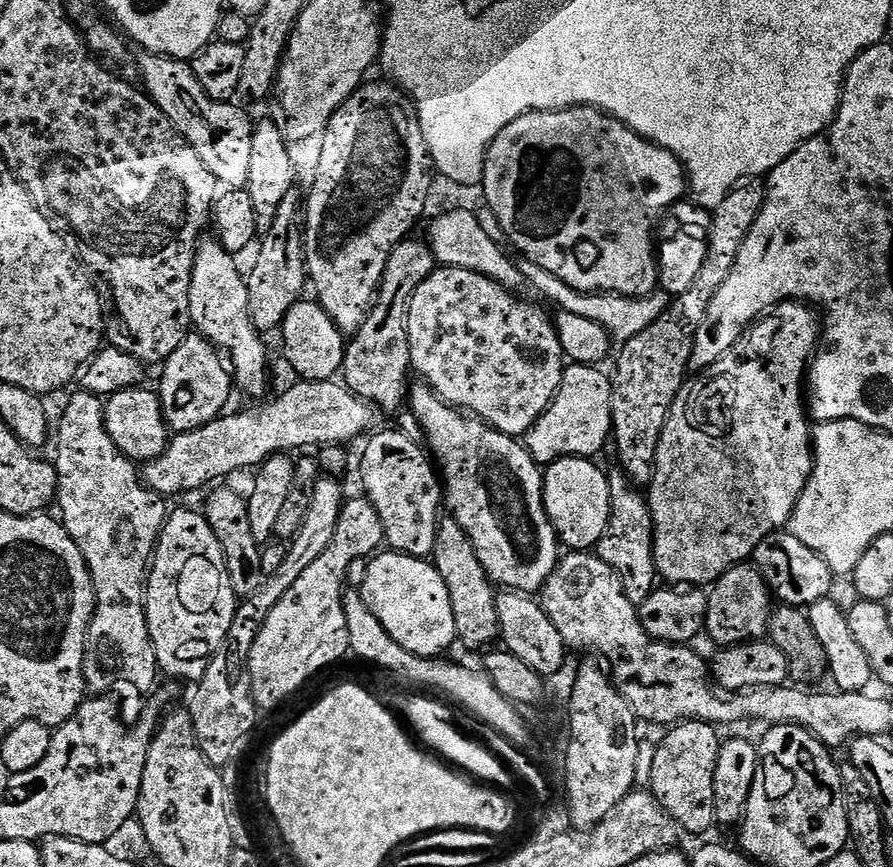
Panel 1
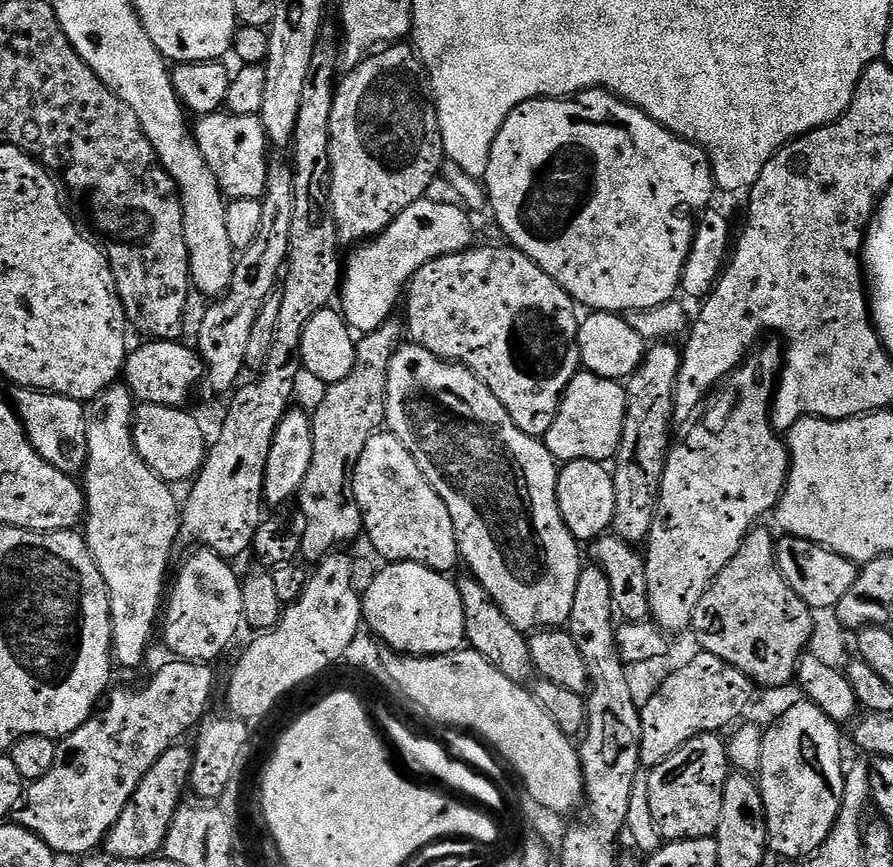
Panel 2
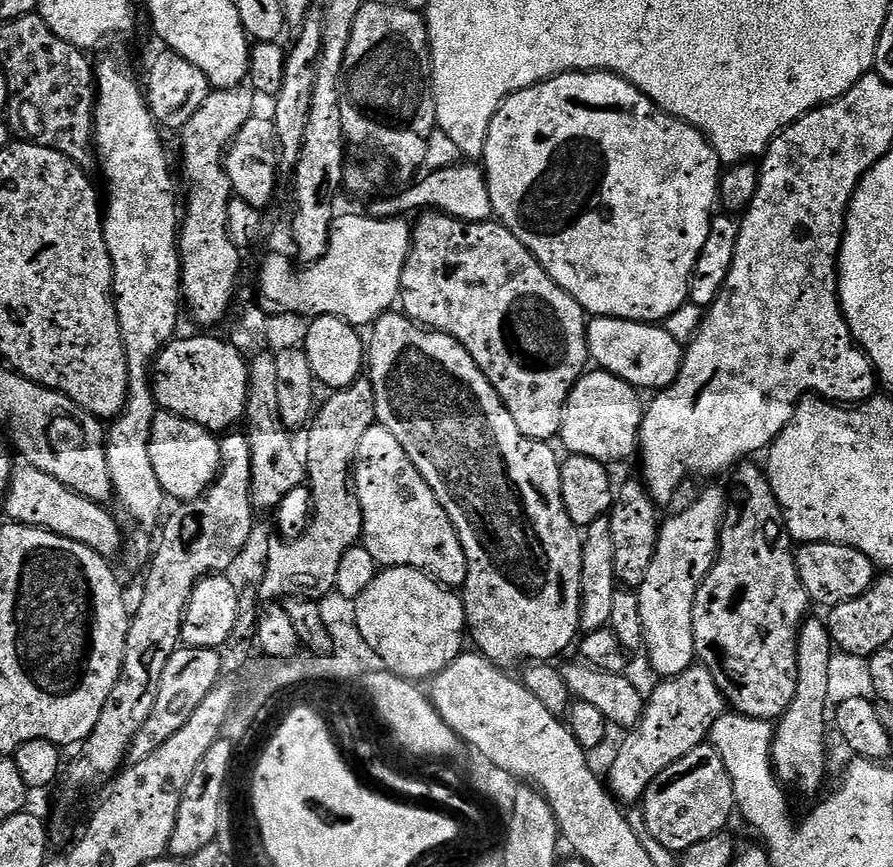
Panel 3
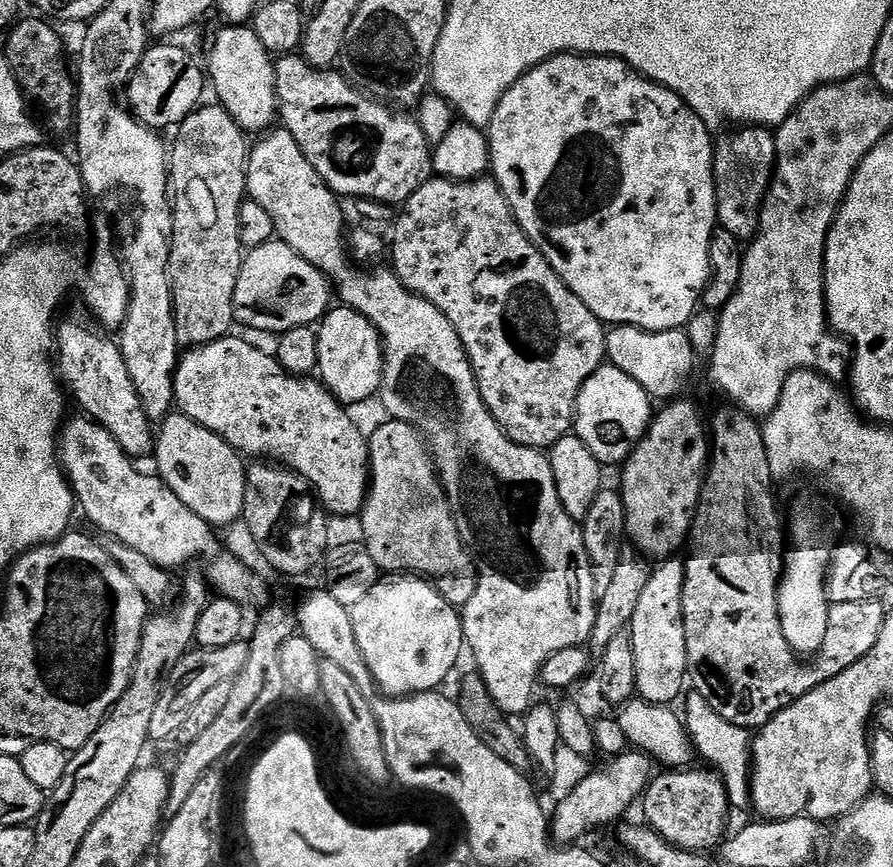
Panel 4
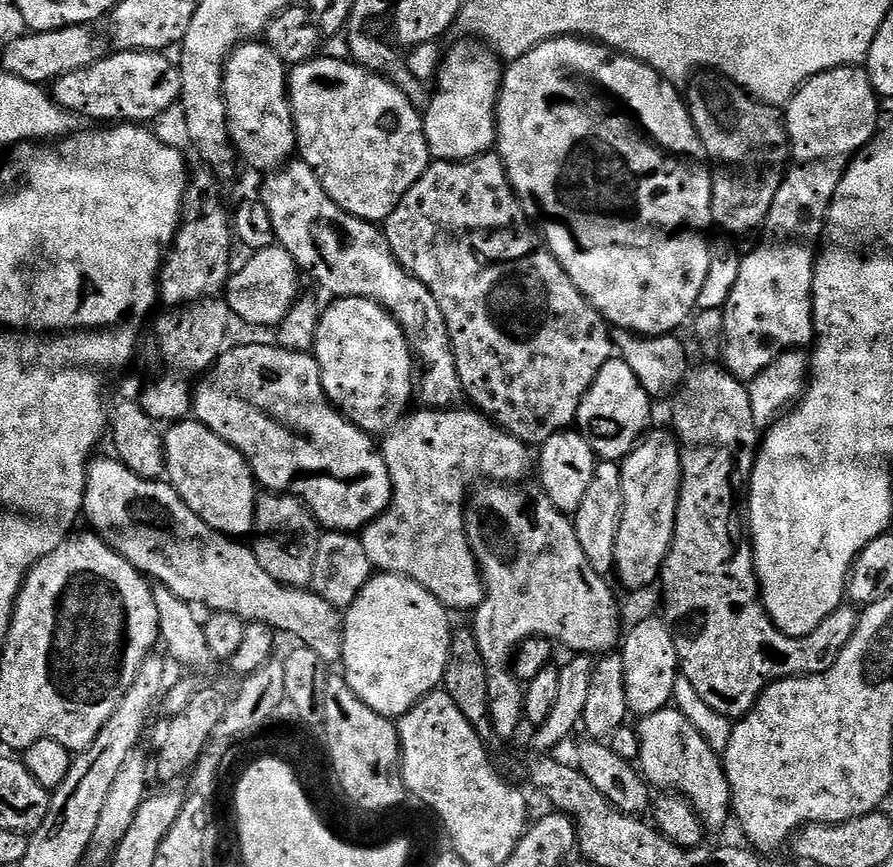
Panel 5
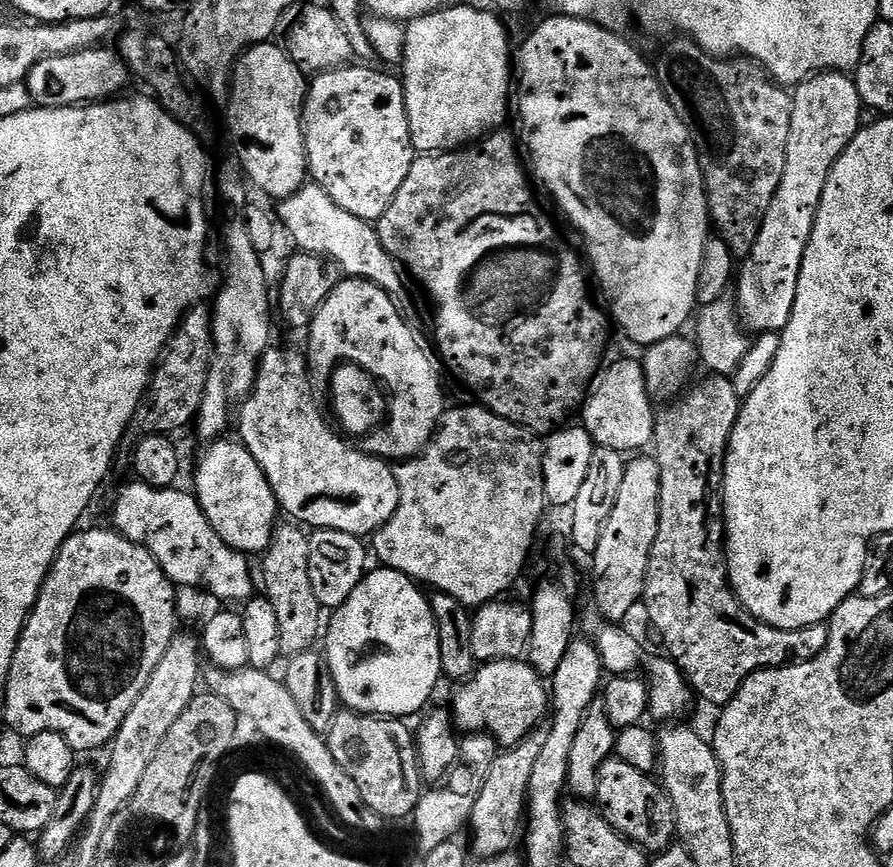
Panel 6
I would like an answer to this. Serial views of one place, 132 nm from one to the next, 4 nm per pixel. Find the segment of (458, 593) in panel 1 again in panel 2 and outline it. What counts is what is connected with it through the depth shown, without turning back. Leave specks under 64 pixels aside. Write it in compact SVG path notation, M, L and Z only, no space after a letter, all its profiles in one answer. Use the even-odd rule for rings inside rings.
M464 574L458 580L458 587L464 607L464 639L467 647L482 654L486 662L495 666L498 674L506 674L506 678L510 678L515 684L531 685L537 671L534 658L530 654L529 637L519 632L514 622L510 622L510 618L506 618L506 614L498 610L490 594L486 594L486 590L470 574Z

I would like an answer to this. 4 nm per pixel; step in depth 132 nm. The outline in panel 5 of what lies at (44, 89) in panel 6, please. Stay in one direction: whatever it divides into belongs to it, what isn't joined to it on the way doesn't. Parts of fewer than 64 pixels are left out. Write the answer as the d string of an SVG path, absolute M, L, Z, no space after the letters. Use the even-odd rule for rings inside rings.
M118 52L101 55L99 60L82 70L74 70L74 74L58 77L51 85L50 95L58 107L69 114L75 114L85 121L96 122L152 122L155 116L177 107L182 90L180 69L175 63L167 60L164 52Z

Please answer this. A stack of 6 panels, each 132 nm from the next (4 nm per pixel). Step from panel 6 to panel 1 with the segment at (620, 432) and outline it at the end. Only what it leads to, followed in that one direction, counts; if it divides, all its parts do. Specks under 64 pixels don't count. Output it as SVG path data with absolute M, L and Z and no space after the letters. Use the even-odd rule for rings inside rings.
M569 363L567 367L564 369L564 381L562 382L562 386L560 387L560 392L556 396L555 400L552 401L552 405L548 407L547 412L544 413L543 416L540 417L538 423L531 428L526 437L526 447L529 452L531 452L532 457L536 460L537 464L541 466L547 466L552 464L555 460L562 460L566 456L579 456L581 458L596 458L596 455L599 454L600 451L603 450L604 447L609 447L610 437L614 432L614 419L612 416L612 390L614 387L613 381L611 379L608 380L606 377L600 373L601 369L596 366L589 366L586 364L574 364Z

